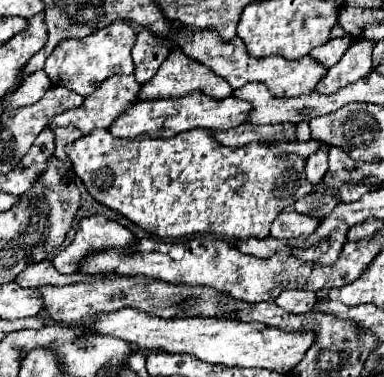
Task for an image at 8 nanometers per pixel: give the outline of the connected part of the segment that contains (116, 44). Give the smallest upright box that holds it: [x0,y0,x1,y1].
[45,22,135,96]

